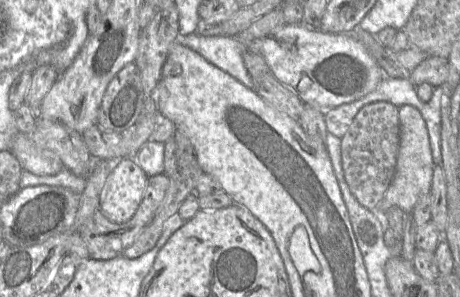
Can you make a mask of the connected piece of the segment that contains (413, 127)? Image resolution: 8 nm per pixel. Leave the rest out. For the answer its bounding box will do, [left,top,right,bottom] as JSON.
[374,104,435,213]

